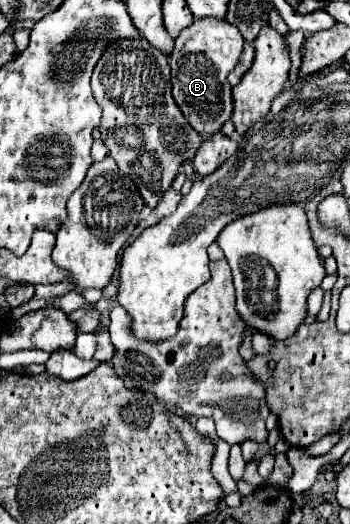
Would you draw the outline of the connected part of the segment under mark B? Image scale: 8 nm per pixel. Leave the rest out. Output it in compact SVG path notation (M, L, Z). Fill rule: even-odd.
M195 19L177 39L169 57L173 97L181 113L187 117L191 127L203 137L219 133L221 127L231 119L233 99L227 73L237 65L243 49L243 37L239 29L229 25L225 19Z

